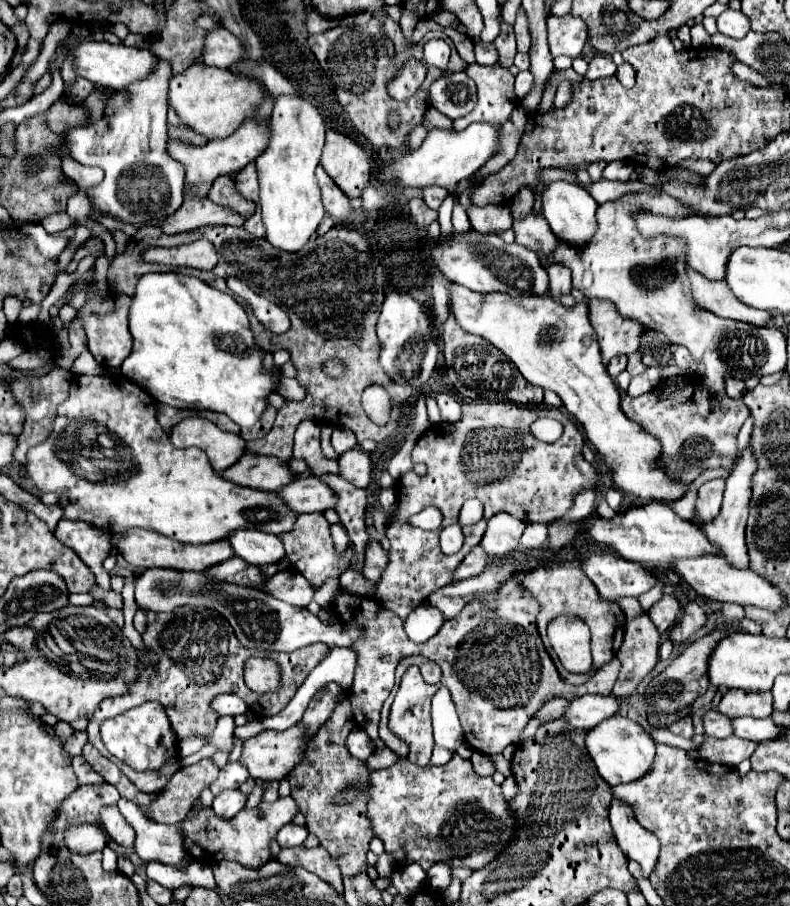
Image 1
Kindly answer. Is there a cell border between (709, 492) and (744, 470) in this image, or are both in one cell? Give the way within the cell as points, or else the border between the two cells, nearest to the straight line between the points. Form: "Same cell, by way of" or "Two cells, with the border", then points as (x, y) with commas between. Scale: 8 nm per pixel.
Two cells, with the border (704, 525), (705, 523), (714, 520), (714, 518), (720, 513), (721, 505), (723, 502), (723, 495), (725, 494), (725, 479)

